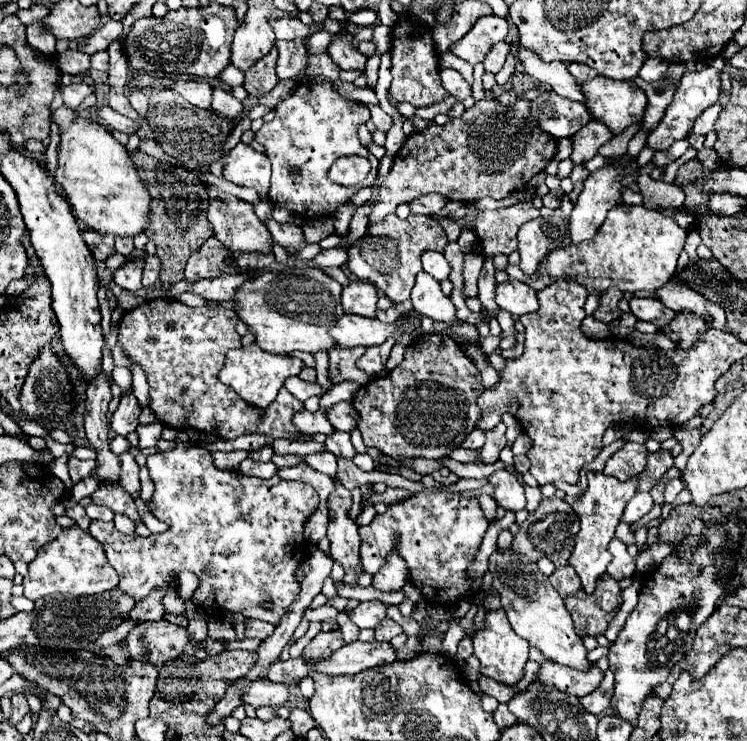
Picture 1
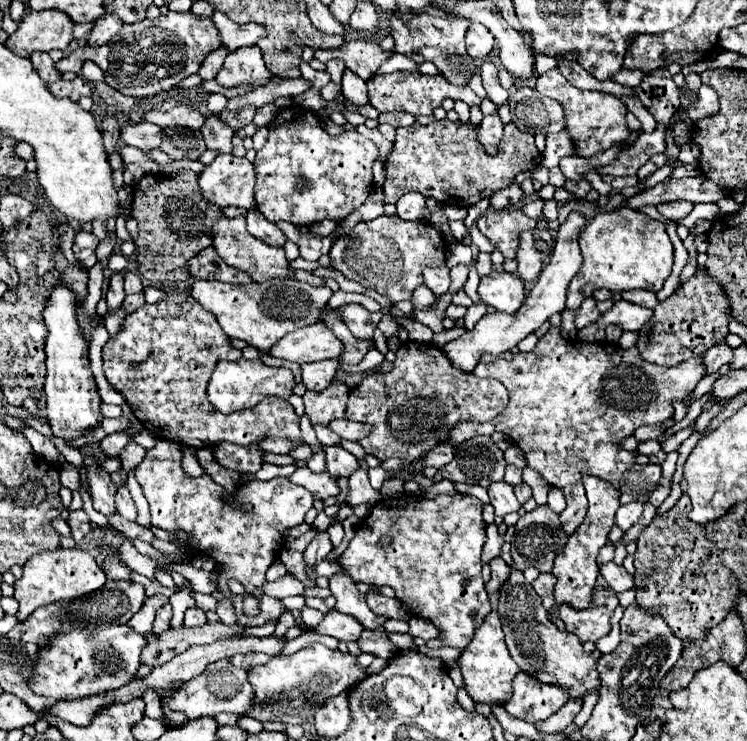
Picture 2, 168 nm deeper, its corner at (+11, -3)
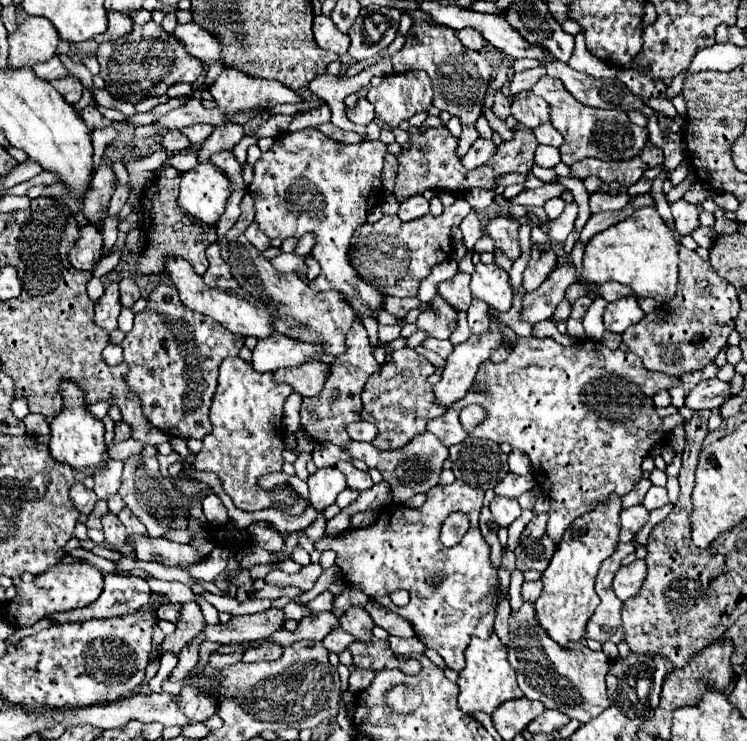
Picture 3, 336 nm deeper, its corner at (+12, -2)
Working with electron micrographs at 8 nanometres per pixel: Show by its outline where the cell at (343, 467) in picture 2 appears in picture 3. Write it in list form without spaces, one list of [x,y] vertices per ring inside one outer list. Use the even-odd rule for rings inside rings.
[[[342,461],[342,463],[338,463],[336,467],[346,475],[350,489],[364,491],[364,489],[370,489],[370,487],[374,485],[368,471],[360,471],[360,469],[356,469],[352,463],[348,463],[348,461]]]

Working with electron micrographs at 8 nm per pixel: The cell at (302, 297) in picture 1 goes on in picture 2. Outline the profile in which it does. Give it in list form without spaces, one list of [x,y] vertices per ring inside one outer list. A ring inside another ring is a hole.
[[[271,278],[251,284],[225,284],[215,280],[197,280],[191,288],[191,296],[209,312],[213,312],[229,338],[239,338],[249,346],[269,352],[275,342],[285,334],[305,328],[321,320],[331,298],[327,286],[311,286],[295,278]]]

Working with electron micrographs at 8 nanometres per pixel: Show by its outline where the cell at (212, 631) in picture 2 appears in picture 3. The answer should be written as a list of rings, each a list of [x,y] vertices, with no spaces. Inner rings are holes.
[[[268,609],[262,613],[232,617],[228,623],[206,625],[204,633],[208,641],[216,643],[244,643],[244,641],[262,641],[274,631],[284,629],[284,611]]]

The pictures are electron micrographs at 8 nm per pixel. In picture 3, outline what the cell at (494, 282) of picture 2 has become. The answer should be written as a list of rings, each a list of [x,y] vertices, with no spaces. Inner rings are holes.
[[[494,263],[476,265],[476,271],[472,273],[470,289],[476,299],[488,303],[496,311],[508,311],[512,307],[514,291],[510,289],[508,273]]]

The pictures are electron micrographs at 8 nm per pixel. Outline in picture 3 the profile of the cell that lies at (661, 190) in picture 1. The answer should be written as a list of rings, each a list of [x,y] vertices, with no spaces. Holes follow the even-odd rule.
[[[678,199],[672,207],[672,217],[674,217],[674,227],[676,231],[684,235],[692,235],[700,227],[700,209],[684,199]]]

